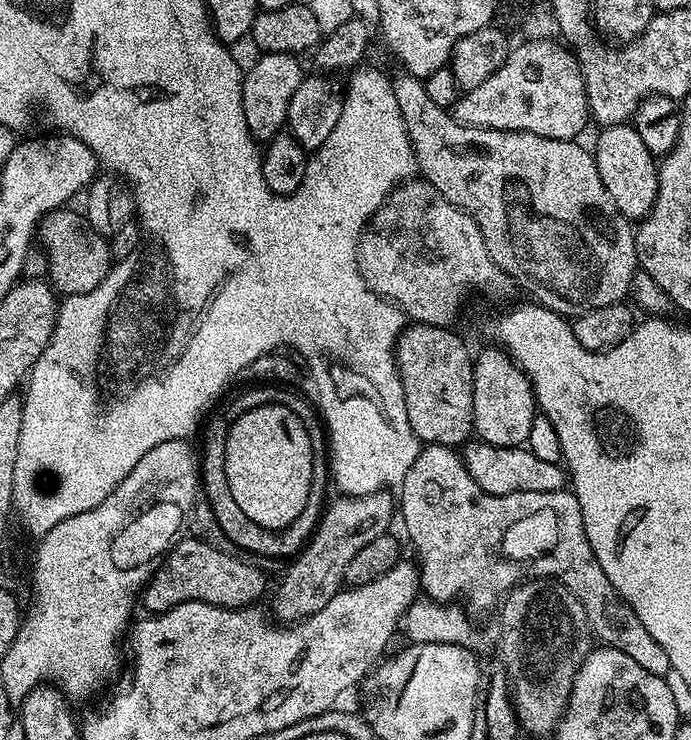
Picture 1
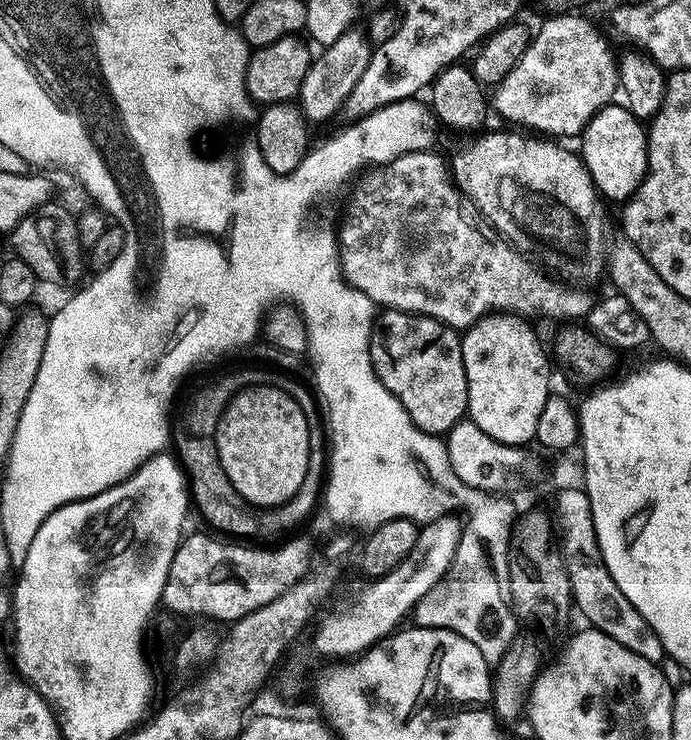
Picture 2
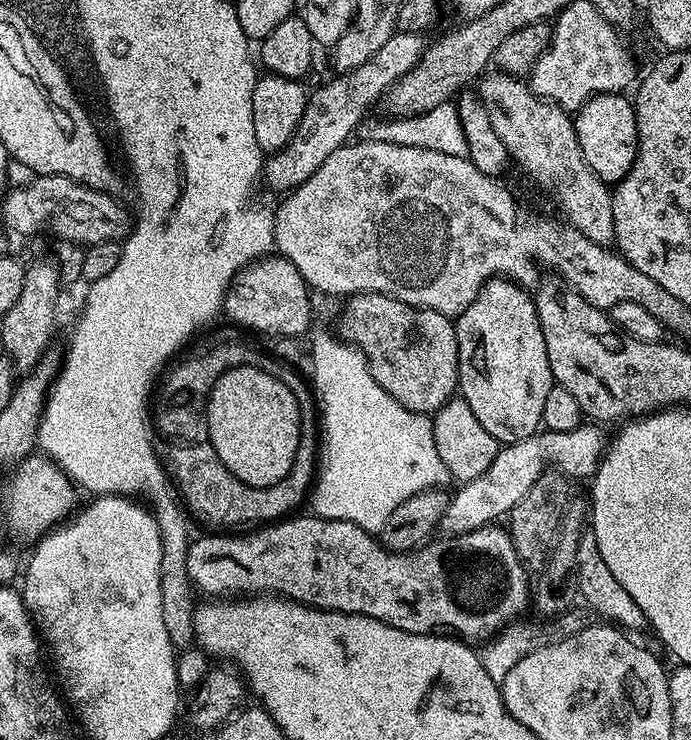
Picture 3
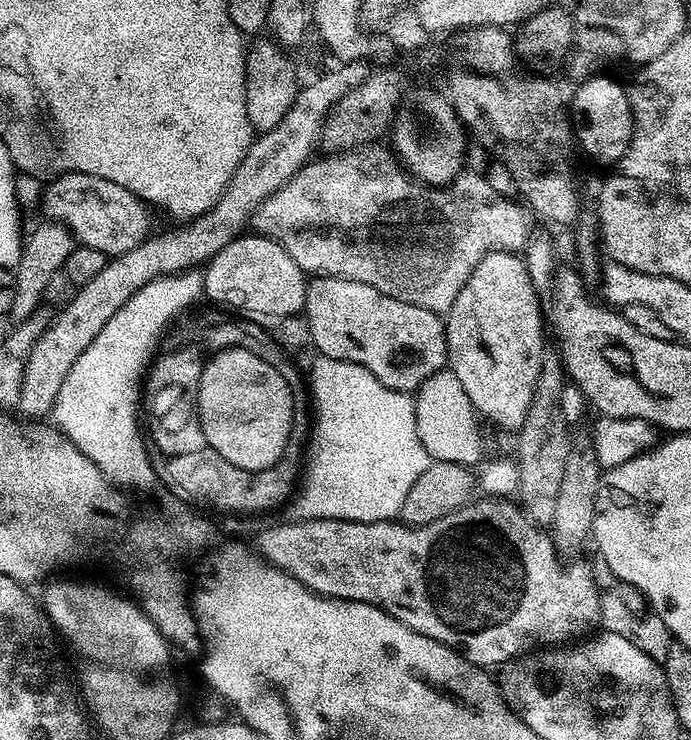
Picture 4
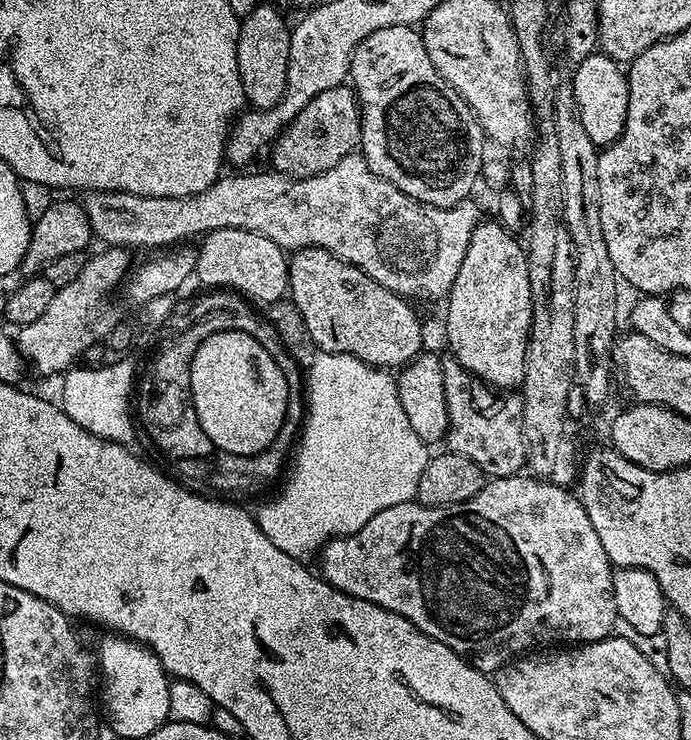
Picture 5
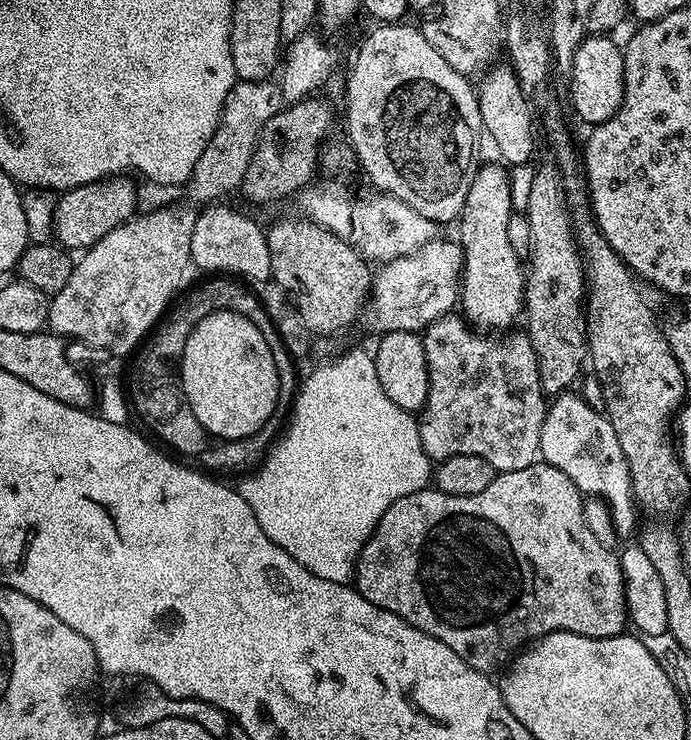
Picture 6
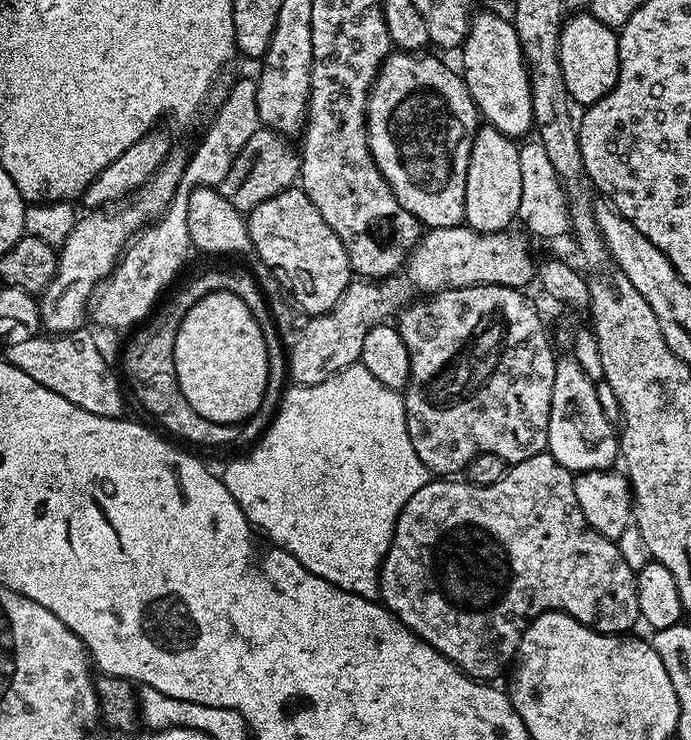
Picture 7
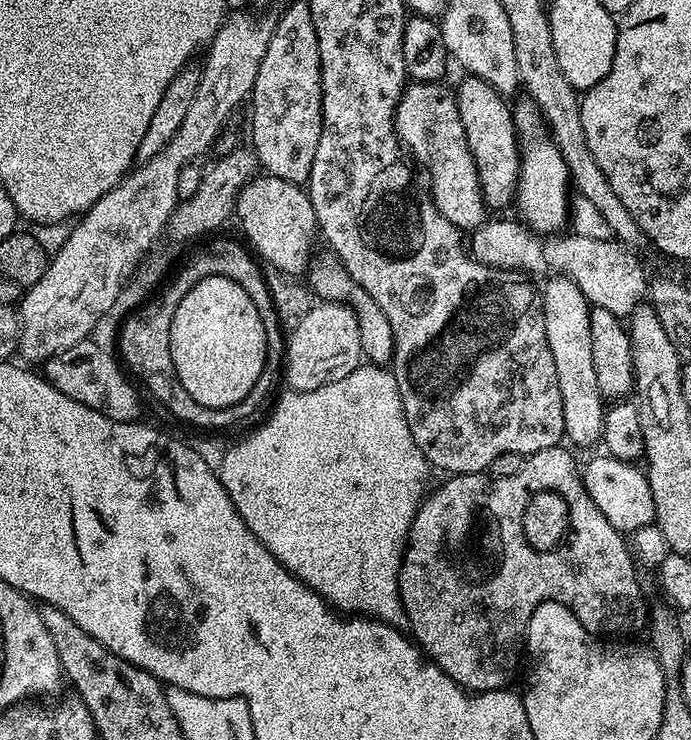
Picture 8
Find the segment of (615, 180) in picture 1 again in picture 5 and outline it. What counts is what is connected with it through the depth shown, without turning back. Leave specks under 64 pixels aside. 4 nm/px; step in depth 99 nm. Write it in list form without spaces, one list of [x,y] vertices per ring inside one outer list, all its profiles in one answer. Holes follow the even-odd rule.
[[[597,50],[587,56],[581,64],[575,65],[572,85],[574,102],[578,106],[578,118],[582,118],[582,127],[586,130],[586,134],[590,134],[590,142],[594,142],[597,146],[612,144],[626,126],[628,78],[625,69],[617,61],[611,60]]]

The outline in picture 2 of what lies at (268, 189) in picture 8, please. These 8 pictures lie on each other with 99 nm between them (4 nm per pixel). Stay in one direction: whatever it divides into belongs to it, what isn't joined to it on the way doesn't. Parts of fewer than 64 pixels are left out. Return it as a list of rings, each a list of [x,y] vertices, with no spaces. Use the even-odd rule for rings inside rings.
[[[397,308],[381,311],[372,334],[370,358],[382,386],[402,402],[406,414],[423,432],[443,437],[468,411],[466,366],[462,366],[461,333],[429,316]]]

